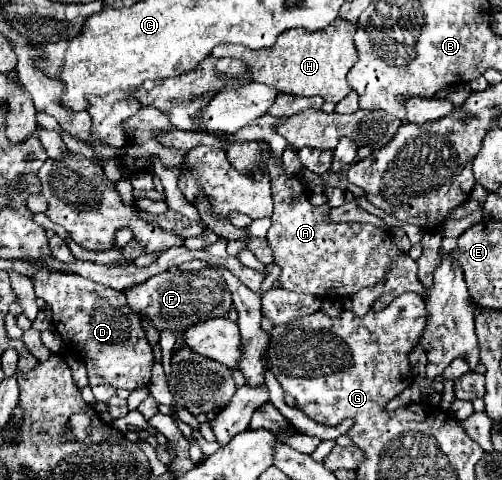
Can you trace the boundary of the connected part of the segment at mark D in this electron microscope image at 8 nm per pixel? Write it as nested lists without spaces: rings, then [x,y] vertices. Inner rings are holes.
[[[48,266],[34,272],[32,282],[36,296],[40,296],[52,310],[52,326],[62,336],[68,350],[76,354],[86,370],[90,386],[110,384],[114,388],[136,390],[150,384],[152,348],[142,328],[140,316],[130,312],[126,296],[120,290],[92,282],[80,274],[52,270]]]

